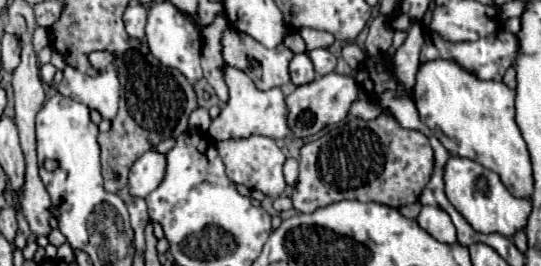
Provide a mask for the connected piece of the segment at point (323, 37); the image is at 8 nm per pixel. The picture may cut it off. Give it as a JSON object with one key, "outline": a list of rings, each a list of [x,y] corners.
{"outline":[[[302,28],[302,30],[300,30],[300,36],[304,38],[308,52],[310,52],[310,50],[316,50],[316,48],[326,48],[326,46],[330,46],[330,44],[334,42],[334,36],[332,36],[330,32],[324,32],[324,30]]]}

